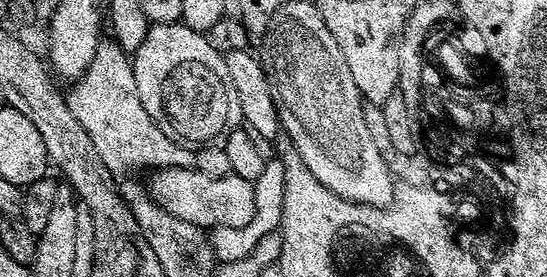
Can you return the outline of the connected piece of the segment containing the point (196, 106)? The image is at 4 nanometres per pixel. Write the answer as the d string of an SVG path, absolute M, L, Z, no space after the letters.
M183 21L152 23L146 33L146 41L142 41L142 45L138 45L131 56L132 72L138 80L138 97L142 97L146 113L150 113L158 129L162 129L162 133L166 133L170 141L178 141L178 145L194 152L201 147L219 144L242 123L238 93L234 90L234 81L230 81L230 69L226 69L222 51L208 38L207 34L190 29Z

